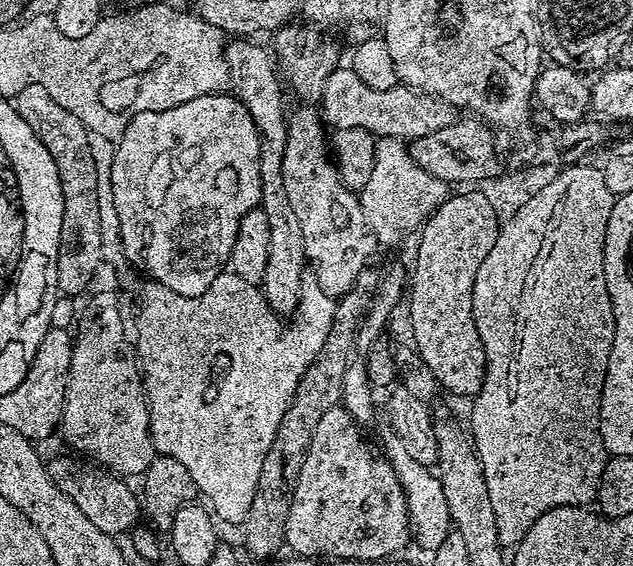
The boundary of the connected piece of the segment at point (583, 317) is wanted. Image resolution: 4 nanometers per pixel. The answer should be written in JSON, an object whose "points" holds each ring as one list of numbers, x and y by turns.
{"points":[[585,165,566,166,552,176,554,181,559,181,560,177,569,185,569,217,575,219,575,243,581,245,581,249,577,249,581,263,577,267,579,271,575,271,575,283,559,283,559,297,551,297,551,313,519,313,523,321,525,317,529,321,527,331,515,325,517,313,511,313,517,303,515,293,537,251,537,233,533,237,531,233,515,233,517,229,513,225,508,227,503,223,495,237,495,245,491,245,491,253,487,253,483,265,479,265,479,273,475,273,473,321,485,350,485,380,472,400,473,412,467,423,487,481,488,497,491,509,495,510,496,529,503,547,520,543,531,525,553,508,592,504,607,462,599,433,599,405,615,333,613,306,605,280,605,234,615,197,611,189,607,189,605,173,600,166,581,166]]}

